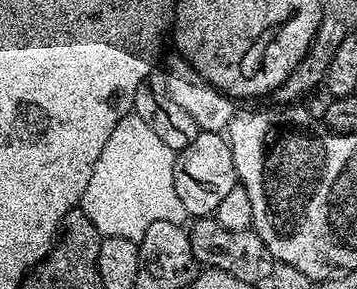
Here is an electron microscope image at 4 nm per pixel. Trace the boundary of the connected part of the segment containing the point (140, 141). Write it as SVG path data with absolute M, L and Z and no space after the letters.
M135 111L127 113L118 127L110 131L110 139L106 139L106 147L102 147L98 163L94 163L90 183L86 183L82 212L94 223L101 238L121 237L139 242L150 223L169 221L183 226L188 212L182 207L182 199L178 199L178 191L174 191L175 166L173 149L166 147Z

